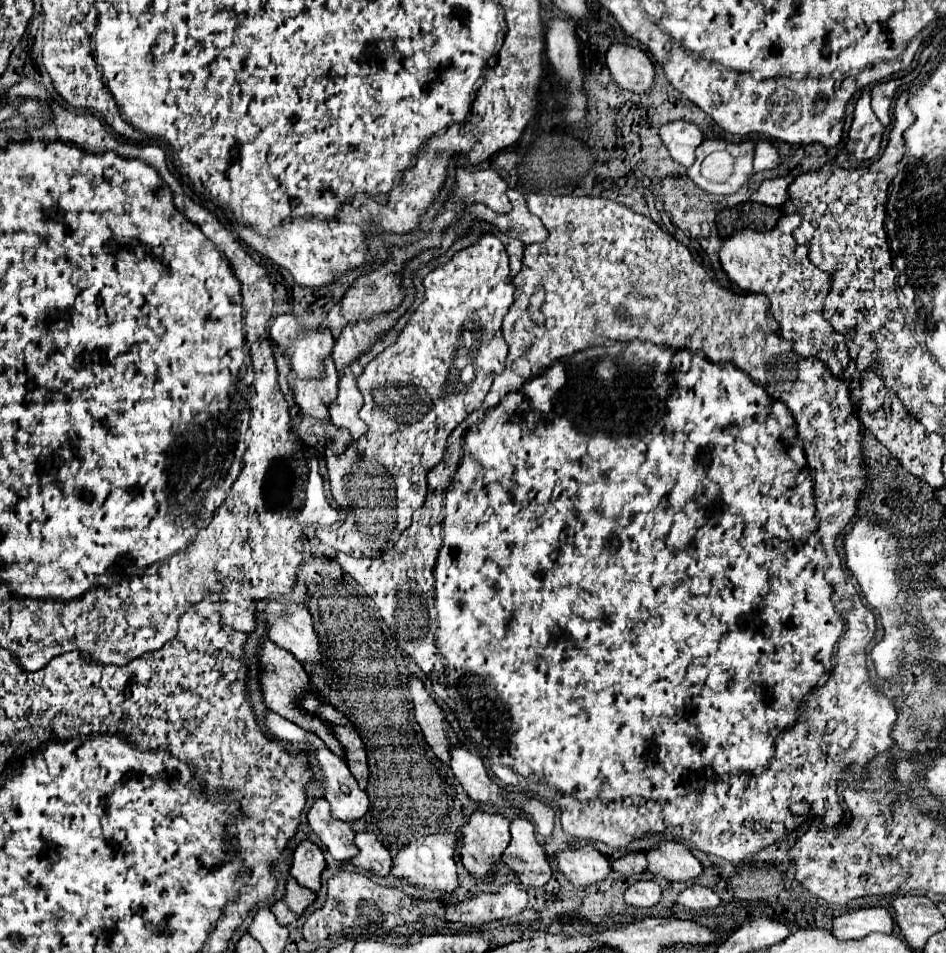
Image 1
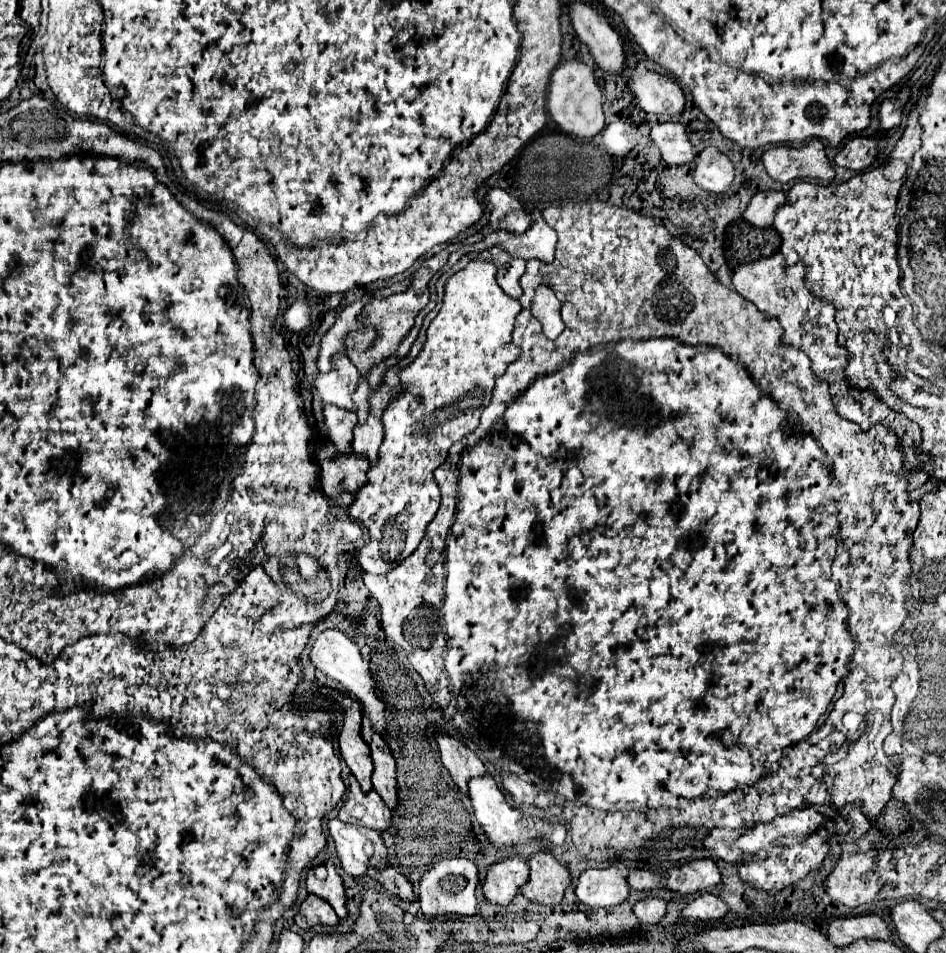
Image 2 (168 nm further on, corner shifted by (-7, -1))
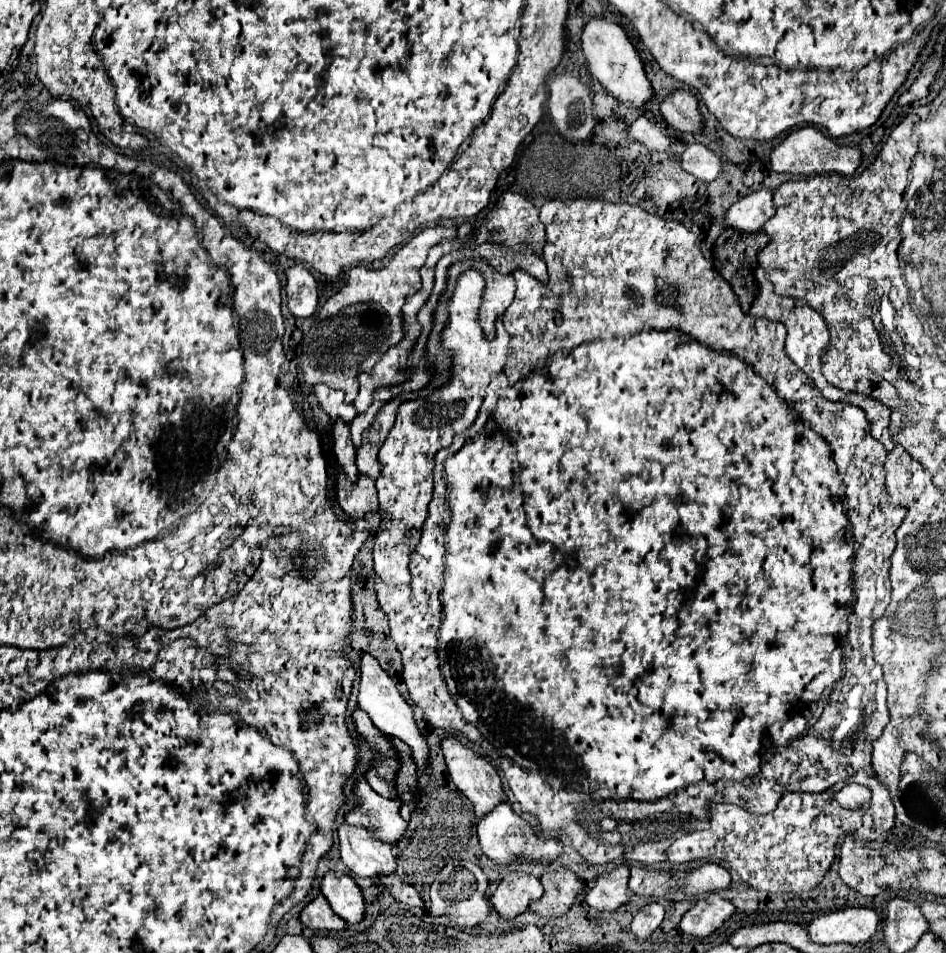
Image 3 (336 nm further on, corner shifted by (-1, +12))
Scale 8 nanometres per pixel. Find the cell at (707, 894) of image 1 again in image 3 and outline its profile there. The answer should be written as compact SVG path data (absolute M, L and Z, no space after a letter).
M718 892L708 894L706 898L698 900L680 922L680 930L694 936L708 936L716 928L722 926L724 920L728 920L734 914L732 902L724 900Z

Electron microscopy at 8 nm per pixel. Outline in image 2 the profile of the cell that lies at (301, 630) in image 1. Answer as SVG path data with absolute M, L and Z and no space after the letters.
M328 629L326 633L320 633L320 637L316 639L314 643L314 649L312 649L312 655L310 655L312 663L324 671L328 677L336 679L338 683L342 683L356 699L360 699L362 707L364 707L364 717L370 719L370 725L374 727L374 731L378 731L380 735L384 735L386 731L386 713L384 713L384 701L376 695L376 681L372 679L372 673L370 673L370 665L368 661L364 661L364 657L360 655L360 649L358 645L346 637L344 633L340 631L334 631L334 629Z

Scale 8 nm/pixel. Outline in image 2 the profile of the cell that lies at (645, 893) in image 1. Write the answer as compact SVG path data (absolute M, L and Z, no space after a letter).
M648 897L648 899L644 899L644 901L640 901L640 903L634 905L634 915L644 925L656 925L666 915L666 903L662 899Z

